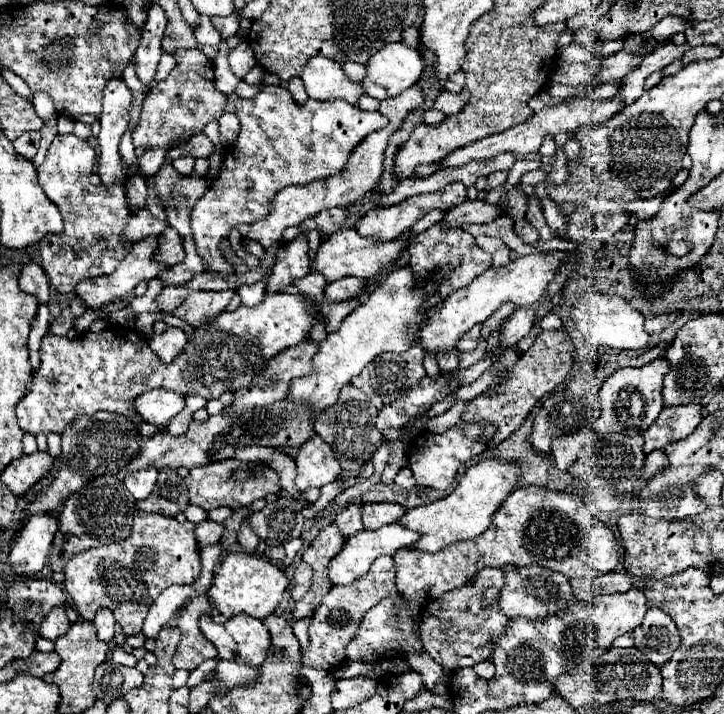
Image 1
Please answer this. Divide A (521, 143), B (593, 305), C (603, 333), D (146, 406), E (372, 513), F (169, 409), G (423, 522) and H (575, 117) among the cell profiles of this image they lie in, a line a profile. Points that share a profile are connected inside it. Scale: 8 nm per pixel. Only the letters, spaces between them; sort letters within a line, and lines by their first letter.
A H
B C
D F
E
G

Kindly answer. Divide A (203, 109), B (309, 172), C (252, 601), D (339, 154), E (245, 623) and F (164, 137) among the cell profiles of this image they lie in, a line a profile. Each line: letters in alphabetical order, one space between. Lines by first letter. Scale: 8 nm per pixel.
A F
B D
C
E

